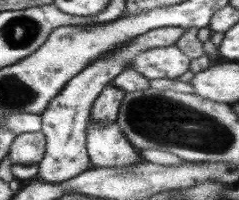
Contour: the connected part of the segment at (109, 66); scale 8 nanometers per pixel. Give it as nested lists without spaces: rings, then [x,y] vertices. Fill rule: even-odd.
[[[161,27],[149,30],[149,32],[134,38],[129,45],[117,49],[113,55],[94,60],[77,76],[73,76],[68,84],[61,88],[61,92],[53,98],[52,102],[47,104],[47,108],[41,114],[42,129],[40,131],[46,138],[46,152],[43,159],[38,163],[39,175],[35,179],[49,182],[49,184],[57,184],[57,182],[71,180],[71,178],[91,169],[92,166],[86,148],[86,130],[89,126],[93,102],[97,100],[99,93],[129,64],[129,60],[133,56],[137,56],[145,50],[151,50],[151,48],[175,47],[176,42],[184,32],[185,29],[179,27]]]

